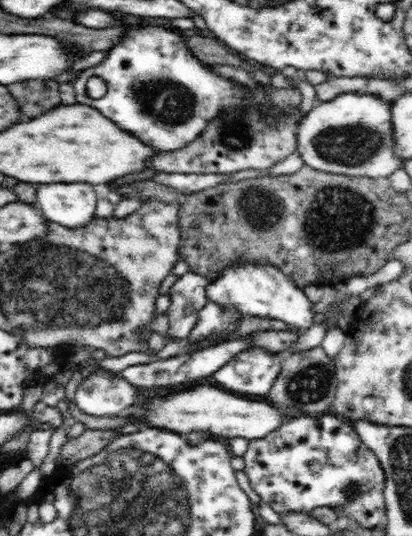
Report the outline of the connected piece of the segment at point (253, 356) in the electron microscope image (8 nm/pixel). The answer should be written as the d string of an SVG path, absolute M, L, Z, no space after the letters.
M249 348L219 368L214 380L232 392L240 394L268 394L282 370L280 354L262 348Z

